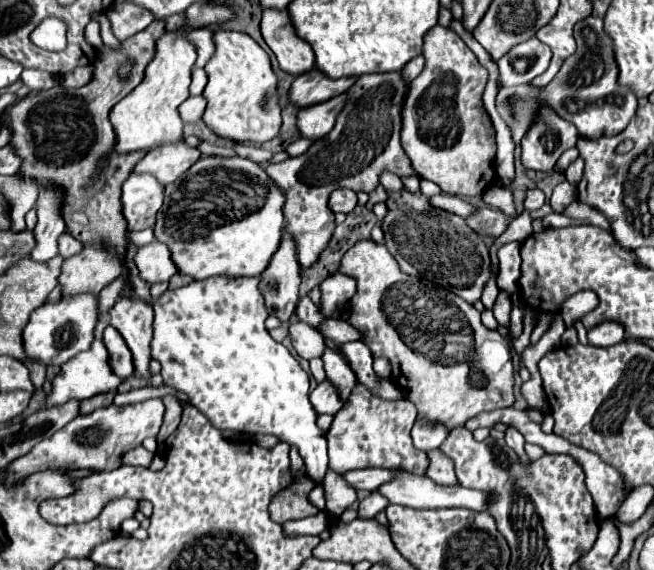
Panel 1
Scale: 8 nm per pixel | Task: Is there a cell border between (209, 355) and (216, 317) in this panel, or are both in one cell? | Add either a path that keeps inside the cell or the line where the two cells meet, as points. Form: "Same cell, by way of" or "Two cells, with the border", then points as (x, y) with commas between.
Same cell, by way of (214, 336)

